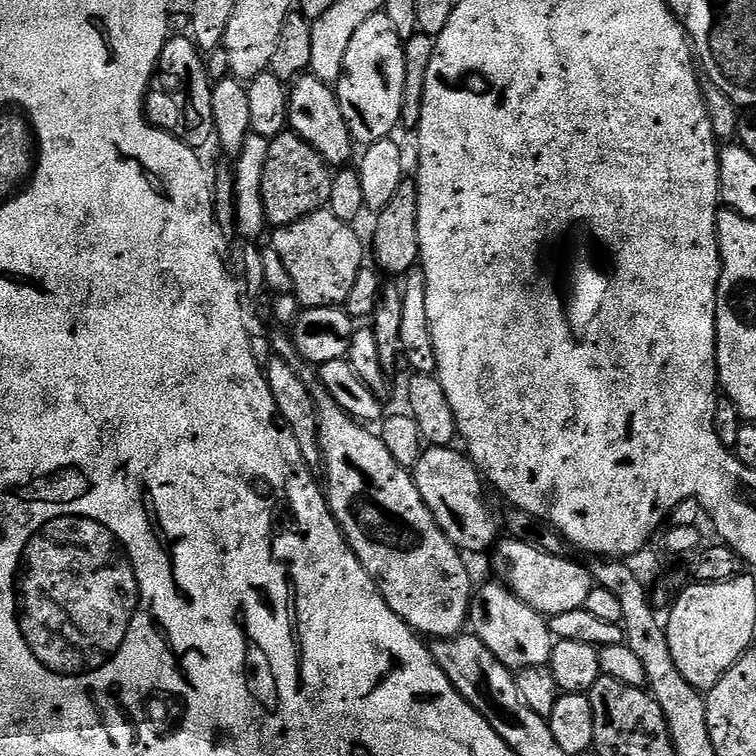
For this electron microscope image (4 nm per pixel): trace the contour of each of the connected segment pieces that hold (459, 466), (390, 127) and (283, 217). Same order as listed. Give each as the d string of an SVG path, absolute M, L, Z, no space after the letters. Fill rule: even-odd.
M452 446L447 448L425 447L422 458L418 458L416 467L411 469L412 481L418 486L418 494L422 494L422 502L426 502L430 514L434 514L434 522L438 522L442 534L446 534L446 538L450 538L450 542L455 548L460 549L461 553L464 554L469 554L468 552L484 552L488 547L489 551L498 540L498 535L496 536L498 516L495 516L488 509L488 500L484 497L486 484L475 464L463 451L460 451L460 453L455 452L456 450Z
M383 10L366 18L366 22L354 30L350 46L346 46L342 74L334 91L342 106L342 118L346 118L346 126L357 145L367 146L389 139L404 112L404 91L410 81L404 46L405 41L400 39L398 30L394 30Z
M286 130L276 136L266 148L264 170L258 178L261 192L258 198L264 203L264 218L269 225L286 228L311 212L321 211L327 205L332 189L334 172L314 150L295 132Z

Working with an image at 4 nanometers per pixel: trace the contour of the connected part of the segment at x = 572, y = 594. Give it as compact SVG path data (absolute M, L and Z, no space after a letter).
M515 538L507 539L501 539L494 548L496 557L493 558L492 564L500 575L497 576L499 583L505 584L519 600L526 602L526 606L530 606L545 618L584 607L586 598L590 598L594 581L583 563L579 564L576 558L567 556L542 554L542 550L526 546L526 542Z

